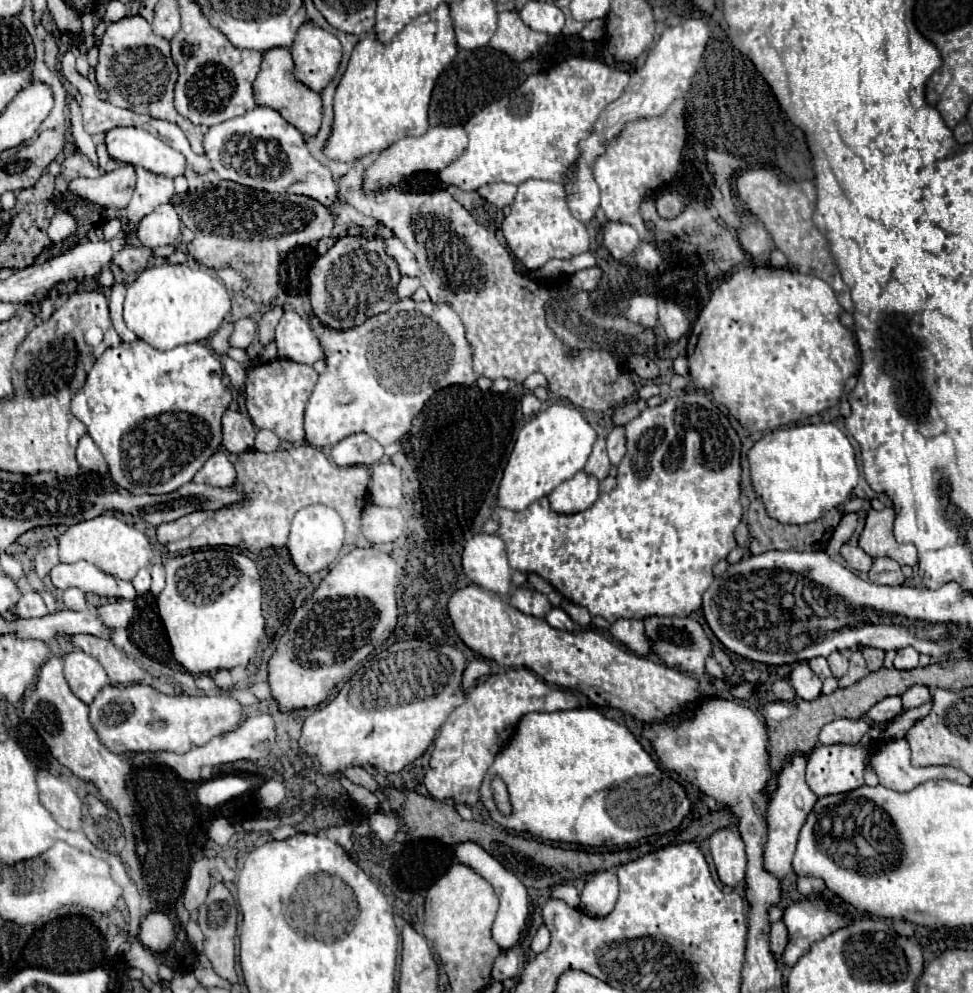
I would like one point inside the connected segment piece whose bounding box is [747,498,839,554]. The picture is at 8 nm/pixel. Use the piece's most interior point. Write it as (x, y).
(768, 534)

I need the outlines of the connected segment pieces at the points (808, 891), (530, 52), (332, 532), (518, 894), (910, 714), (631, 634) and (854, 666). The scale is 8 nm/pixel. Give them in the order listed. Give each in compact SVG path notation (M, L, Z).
M799 876L797 880L797 890L803 894L803 896L811 896L811 894L819 894L825 890L825 882L821 878L815 878L815 876Z
M509 12L499 14L497 32L489 42L491 48L509 54L517 62L537 56L545 44L549 44L549 36L545 32L531 30L517 14Z
M321 504L307 506L307 508L299 510L293 518L287 548L289 548L289 554L295 562L295 566L305 576L321 572L337 558L339 550L343 548L343 520L339 518L339 514L333 508L327 508Z
M463 842L459 846L455 846L455 856L461 864L473 868L479 876L483 876L495 890L495 894L499 896L501 900L501 906L499 906L499 912L497 912L497 918L495 918L495 924L493 924L493 938L495 942L503 948L503 950L509 950L513 948L517 942L519 942L519 934L521 930L525 928L525 924L530 916L530 904L529 894L527 888L517 880L517 876L507 870L499 860L495 860L485 848L481 848L479 844L475 842Z
M931 690L929 702L923 704L923 706L919 706L919 708L905 710L901 716L897 716L897 718L893 720L893 724L883 730L883 738L903 738L903 736L907 734L907 730L915 724L915 720L919 720L919 718L923 718L923 716L929 714L929 710L931 710L931 706L933 706L933 695L934 691Z
M619 618L611 624L611 634L623 642L629 650L633 650L635 654L649 654L651 652L651 642L645 638L643 632L643 622L641 620L633 620L633 618Z
M859 650L853 652L851 660L849 660L849 672L839 680L839 686L851 686L855 684L857 680L865 678L869 674L867 666L865 666L865 660L863 660L863 654Z

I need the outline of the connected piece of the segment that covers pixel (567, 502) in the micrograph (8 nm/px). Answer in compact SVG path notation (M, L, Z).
M577 472L573 478L559 484L551 494L551 508L561 514L587 510L599 498L599 480L587 472Z

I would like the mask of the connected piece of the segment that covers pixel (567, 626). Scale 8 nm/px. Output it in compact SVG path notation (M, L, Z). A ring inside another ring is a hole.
M551 608L551 612L545 616L545 620L557 628L557 630L565 630L565 632L573 632L575 630L575 624L573 620L561 610L561 608Z

